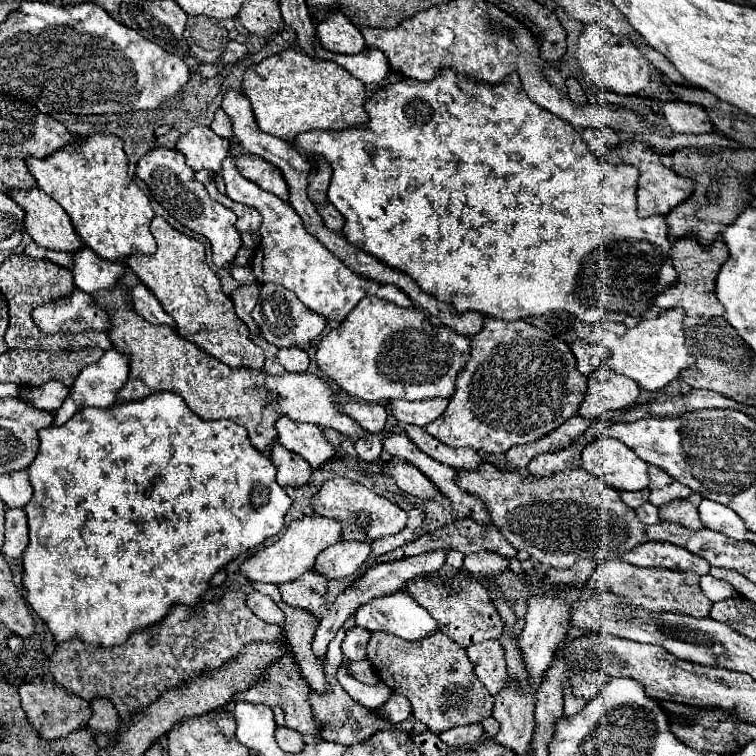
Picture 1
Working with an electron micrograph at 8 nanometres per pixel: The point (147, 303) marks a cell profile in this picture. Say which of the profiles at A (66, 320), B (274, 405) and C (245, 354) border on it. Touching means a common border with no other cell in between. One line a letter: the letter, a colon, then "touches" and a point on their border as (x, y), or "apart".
A: apart
B: touches (144, 318)
C: touches (159, 302)

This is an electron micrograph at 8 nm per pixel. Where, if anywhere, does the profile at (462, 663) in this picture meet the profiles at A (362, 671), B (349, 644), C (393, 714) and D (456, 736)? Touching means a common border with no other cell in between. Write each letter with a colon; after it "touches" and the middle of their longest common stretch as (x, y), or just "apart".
A: touches (375, 669)
B: touches (366, 645)
C: touches (406, 699)
D: touches (459, 725)

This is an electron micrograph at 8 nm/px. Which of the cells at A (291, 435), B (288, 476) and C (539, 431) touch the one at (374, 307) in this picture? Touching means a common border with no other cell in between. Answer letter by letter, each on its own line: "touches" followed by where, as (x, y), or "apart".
A: apart
B: apart
C: touches (461, 369)

